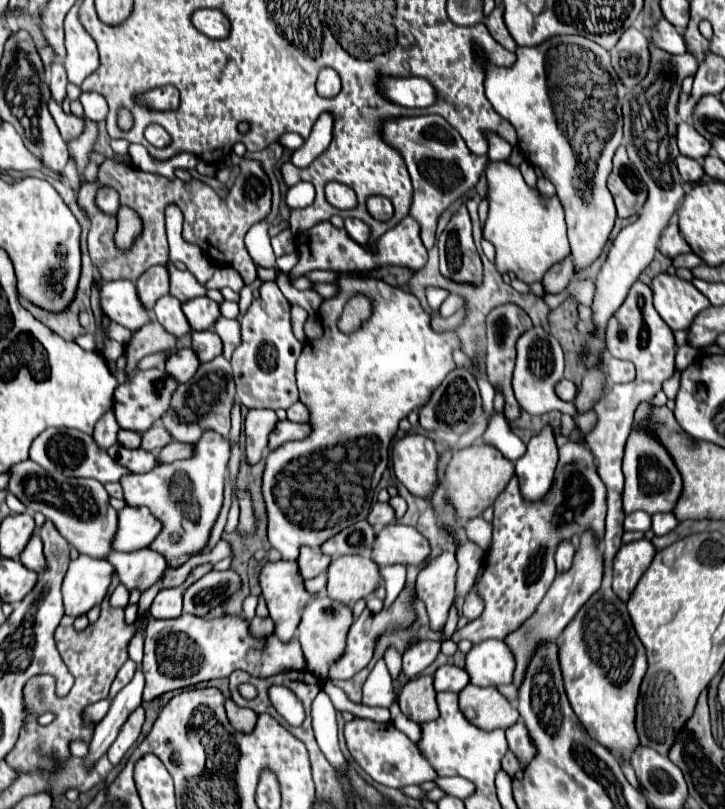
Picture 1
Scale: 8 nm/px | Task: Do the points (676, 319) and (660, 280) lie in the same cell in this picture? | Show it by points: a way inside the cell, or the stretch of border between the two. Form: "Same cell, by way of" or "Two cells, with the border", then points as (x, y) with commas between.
Same cell, by way of (669, 285)

